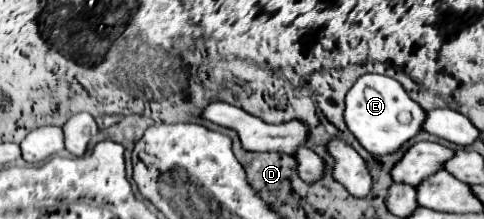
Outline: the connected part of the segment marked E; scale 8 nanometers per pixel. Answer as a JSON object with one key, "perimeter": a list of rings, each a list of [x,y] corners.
{"perimeter":[[[365,74],[347,92],[343,118],[349,132],[359,140],[359,144],[367,152],[381,156],[395,152],[403,142],[421,132],[425,110],[409,98],[409,94],[397,80],[381,74]]]}

